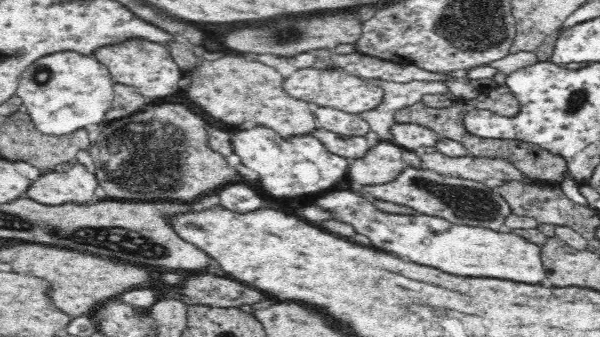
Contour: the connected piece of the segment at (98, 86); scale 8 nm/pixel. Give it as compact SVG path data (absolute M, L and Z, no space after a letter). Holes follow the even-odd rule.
M54 53L42 57L22 73L16 95L22 99L38 131L58 136L100 123L112 107L112 87L108 69L96 59L80 53ZM38 77L46 77L46 81Z

